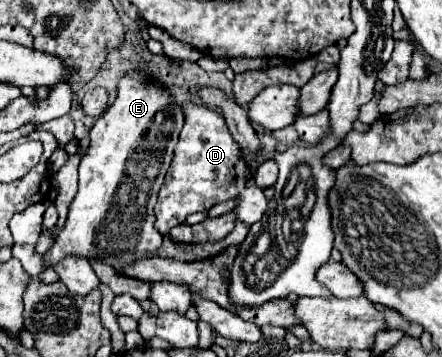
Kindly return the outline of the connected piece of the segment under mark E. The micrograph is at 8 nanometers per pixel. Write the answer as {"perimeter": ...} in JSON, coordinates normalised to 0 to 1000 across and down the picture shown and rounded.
{"perimeter":[[[294,196],[290,213],[276,218],[267,235],[267,275],[258,280],[258,291],[208,353],[204,415],[181,448],[176,538],[154,583],[145,639],[127,655],[118,689],[100,711],[95,756],[122,751],[136,728],[154,717],[222,728],[258,751],[281,751],[317,723],[353,717],[353,706],[367,695],[367,655],[348,639],[348,577],[371,510],[371,487],[389,448],[389,420],[403,398],[403,375],[416,347],[416,319],[407,297],[385,280],[385,263],[371,246],[326,241],[317,230],[321,213],[326,202]]]}

